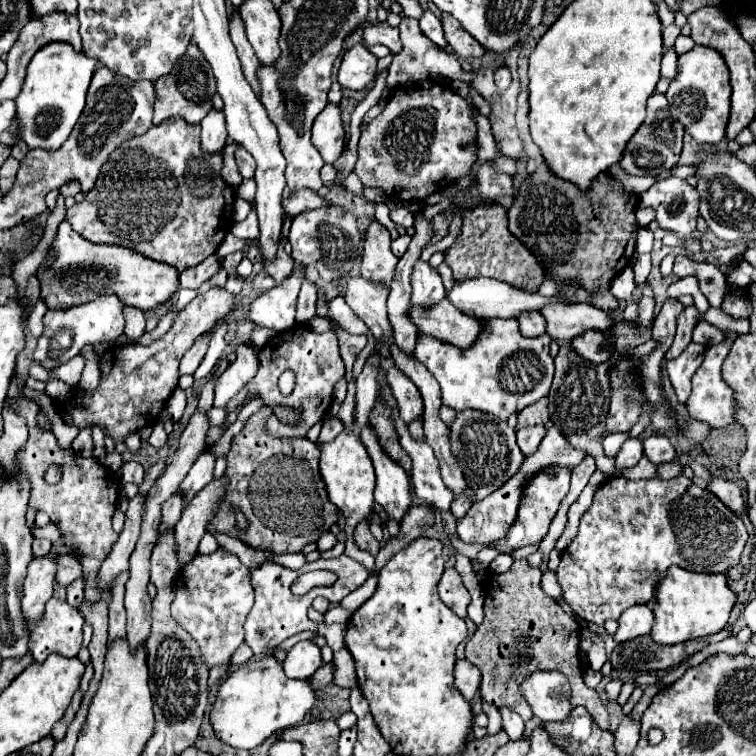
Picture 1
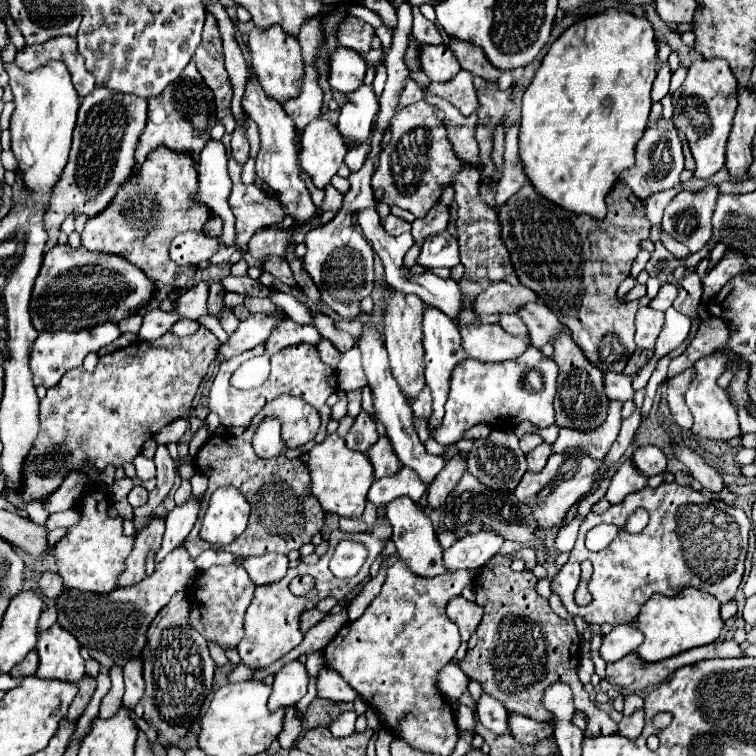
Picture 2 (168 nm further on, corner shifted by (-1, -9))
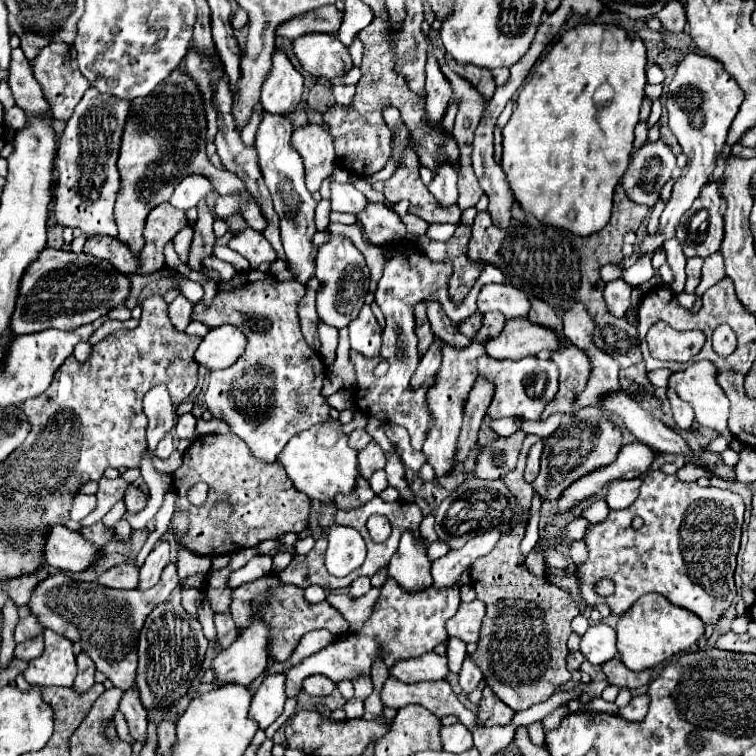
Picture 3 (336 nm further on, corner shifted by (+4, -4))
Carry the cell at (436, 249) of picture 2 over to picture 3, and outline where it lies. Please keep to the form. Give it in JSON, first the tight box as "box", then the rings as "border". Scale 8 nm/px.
{"box":[426,223,456,241],"border":[[[434,223],[434,225],[428,227],[426,235],[428,235],[428,239],[434,239],[434,241],[448,241],[448,239],[454,235],[454,229],[456,229],[456,227],[450,225],[450,223],[446,223],[446,225]]]}

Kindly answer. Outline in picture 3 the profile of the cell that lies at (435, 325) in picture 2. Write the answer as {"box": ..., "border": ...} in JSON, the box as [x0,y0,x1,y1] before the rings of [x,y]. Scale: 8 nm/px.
{"box":[422,341,484,477],"border":[[[440,341],[442,363],[436,373],[436,381],[428,389],[428,395],[426,395],[432,423],[430,423],[430,429],[428,429],[424,447],[422,447],[422,453],[426,455],[428,463],[434,467],[436,477],[444,477],[444,475],[452,473],[456,441],[458,441],[458,433],[460,433],[460,425],[462,425],[462,411],[464,411],[464,403],[468,399],[468,391],[472,391],[472,383],[476,381],[476,357],[480,357],[482,353],[484,353],[484,349],[478,343],[470,343],[468,347],[452,347],[448,343]]]}

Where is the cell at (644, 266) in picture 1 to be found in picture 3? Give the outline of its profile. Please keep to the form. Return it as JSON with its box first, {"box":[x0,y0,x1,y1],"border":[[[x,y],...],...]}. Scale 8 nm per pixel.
{"box":[604,279,634,315],"border":[[[616,279],[616,281],[606,283],[604,299],[606,299],[608,309],[610,309],[614,315],[622,315],[622,313],[630,307],[632,291],[634,291],[634,287],[628,285],[624,279]]]}

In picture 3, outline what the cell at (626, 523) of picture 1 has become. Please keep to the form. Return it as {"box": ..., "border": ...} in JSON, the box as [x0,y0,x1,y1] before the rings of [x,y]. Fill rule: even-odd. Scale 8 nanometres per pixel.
{"box":[576,471,744,623],"border":[[[648,471],[644,475],[644,483],[640,487],[638,499],[620,511],[610,511],[602,523],[588,525],[584,543],[588,547],[588,559],[582,565],[576,565],[576,581],[580,587],[580,601],[584,605],[606,603],[612,615],[624,615],[632,603],[644,593],[660,593],[674,605],[680,605],[696,615],[704,623],[716,623],[720,615],[730,607],[736,597],[734,587],[734,569],[736,569],[736,553],[740,547],[740,529],[744,521],[744,501],[740,495],[732,491],[722,491],[716,487],[698,487],[696,483],[682,483],[676,475],[666,475],[662,471]],[[640,515],[644,525],[640,529],[632,529],[632,519]],[[600,579],[612,579],[616,591],[610,597],[598,597],[594,593],[594,585]]]}

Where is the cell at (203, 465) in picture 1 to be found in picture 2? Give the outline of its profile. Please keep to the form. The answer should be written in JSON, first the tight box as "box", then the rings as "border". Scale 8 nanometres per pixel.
{"box":[155,496,199,562],"border":[[[195,496],[189,498],[187,504],[173,508],[169,516],[165,518],[165,534],[163,534],[163,544],[155,556],[155,562],[161,562],[169,552],[173,552],[177,546],[183,544],[187,534],[191,532],[199,512],[199,500]]]}

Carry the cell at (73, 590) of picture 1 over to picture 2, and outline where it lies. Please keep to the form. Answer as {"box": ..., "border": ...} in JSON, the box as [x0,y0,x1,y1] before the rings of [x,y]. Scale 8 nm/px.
{"box":[37,608,57,632],"border":[[[47,608],[47,610],[43,610],[41,616],[39,616],[39,622],[37,622],[37,632],[45,632],[45,630],[49,630],[49,626],[55,624],[55,620],[57,620],[57,612],[55,612],[55,608]]]}

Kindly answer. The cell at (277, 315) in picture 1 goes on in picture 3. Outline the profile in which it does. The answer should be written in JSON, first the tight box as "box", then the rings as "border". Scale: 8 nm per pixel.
{"box":[196,325,248,369],"border":[[[222,325],[210,329],[210,333],[196,349],[196,361],[198,365],[204,365],[208,369],[226,369],[236,363],[246,343],[248,341],[244,339],[244,333],[238,327]]]}

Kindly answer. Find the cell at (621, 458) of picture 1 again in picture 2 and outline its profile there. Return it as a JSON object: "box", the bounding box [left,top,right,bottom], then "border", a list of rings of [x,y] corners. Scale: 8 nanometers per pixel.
{"box":[605,458,647,504],"border":[[[627,458],[627,460],[621,464],[621,468],[615,472],[615,476],[611,478],[611,484],[609,484],[609,490],[607,490],[607,496],[605,496],[605,498],[607,498],[611,504],[621,504],[621,500],[625,500],[627,494],[639,492],[639,490],[643,490],[645,486],[647,486],[647,478],[641,476],[641,474],[633,468],[631,460]]]}

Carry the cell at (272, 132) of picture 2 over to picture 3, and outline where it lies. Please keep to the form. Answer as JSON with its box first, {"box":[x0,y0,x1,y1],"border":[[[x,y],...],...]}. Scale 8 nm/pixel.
{"box":[254,111,316,283],"border":[[[262,111],[262,121],[258,127],[254,147],[258,153],[258,163],[260,163],[260,171],[264,175],[266,187],[270,189],[274,199],[274,211],[280,217],[280,237],[282,237],[288,265],[294,277],[300,283],[306,283],[314,275],[312,259],[316,255],[316,245],[312,245],[312,235],[316,233],[316,225],[314,225],[316,201],[304,187],[304,165],[300,155],[292,151],[292,143],[290,143],[292,131],[294,127],[286,115],[272,115],[268,111]]]}

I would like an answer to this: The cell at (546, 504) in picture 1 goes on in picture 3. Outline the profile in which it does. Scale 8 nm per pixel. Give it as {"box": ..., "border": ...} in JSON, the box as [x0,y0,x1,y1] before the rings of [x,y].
{"box":[530,409,622,501],"border":[[[582,409],[578,415],[564,419],[564,423],[546,439],[542,465],[538,477],[530,483],[534,493],[542,501],[560,499],[560,491],[576,483],[588,475],[588,471],[596,471],[596,467],[606,467],[612,463],[622,447],[622,431],[604,415],[600,409]]]}

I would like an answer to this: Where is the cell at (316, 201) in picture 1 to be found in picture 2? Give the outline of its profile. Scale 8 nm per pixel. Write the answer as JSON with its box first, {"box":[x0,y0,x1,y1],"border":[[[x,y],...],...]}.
{"box":[229,160,285,250],"border":[[[229,160],[229,176],[233,180],[233,190],[229,196],[231,210],[235,214],[235,244],[241,250],[247,250],[249,238],[259,228],[271,228],[285,218],[285,212],[279,200],[261,192],[255,184],[241,182],[241,164]]]}

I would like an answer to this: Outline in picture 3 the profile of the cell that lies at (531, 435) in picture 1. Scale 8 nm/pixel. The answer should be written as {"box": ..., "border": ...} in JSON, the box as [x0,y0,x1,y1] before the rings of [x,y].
{"box":[524,441,544,483],"border":[[[538,441],[536,445],[532,445],[530,453],[528,453],[528,463],[526,463],[526,471],[524,471],[524,479],[528,483],[532,483],[538,475],[538,467],[540,467],[540,457],[542,457],[542,449],[544,449],[544,441]]]}

